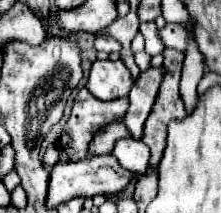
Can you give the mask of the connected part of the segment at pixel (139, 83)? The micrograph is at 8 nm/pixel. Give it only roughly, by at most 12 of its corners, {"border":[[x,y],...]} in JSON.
{"border":[[164,67],[140,73],[128,93],[124,123],[140,139],[156,101]]}

